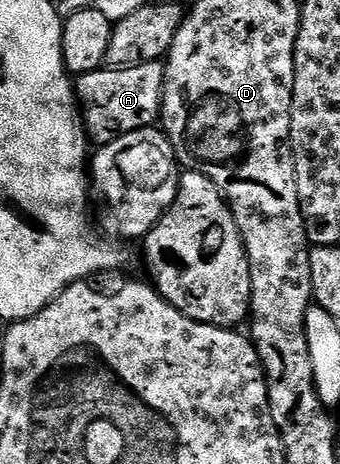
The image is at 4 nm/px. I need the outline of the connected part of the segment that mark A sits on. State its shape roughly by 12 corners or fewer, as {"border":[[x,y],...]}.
{"border":[[165,64],[76,76],[86,136],[110,143],[160,120]]}

